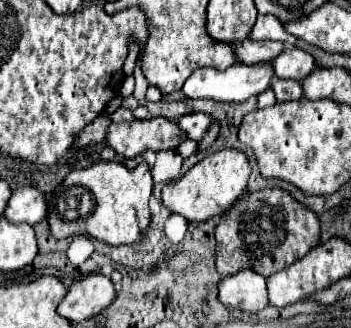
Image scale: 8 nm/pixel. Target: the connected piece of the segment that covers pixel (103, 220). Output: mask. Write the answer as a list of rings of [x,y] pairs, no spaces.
[[[99,161],[85,169],[73,169],[61,183],[61,191],[65,191],[65,187],[89,189],[93,195],[93,201],[95,201],[95,209],[89,217],[85,217],[85,219],[81,217],[75,223],[69,223],[57,215],[55,207],[49,207],[47,221],[49,221],[51,235],[55,239],[67,239],[73,235],[91,235],[107,245],[119,247],[119,245],[135,243],[143,237],[143,231],[147,229],[149,219],[151,219],[149,197],[151,197],[151,189],[153,189],[153,179],[151,179],[147,163],[139,163],[135,169],[127,169],[119,161]]]

